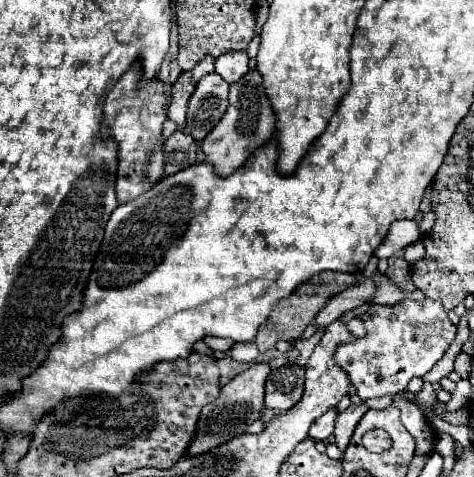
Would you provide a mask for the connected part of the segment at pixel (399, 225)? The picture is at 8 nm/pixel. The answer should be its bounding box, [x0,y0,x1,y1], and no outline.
[375,220,421,258]

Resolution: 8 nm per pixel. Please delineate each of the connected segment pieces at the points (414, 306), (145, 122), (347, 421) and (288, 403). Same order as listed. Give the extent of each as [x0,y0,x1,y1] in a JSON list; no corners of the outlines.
[[335,298,457,400],[105,70,169,204],[335,404,369,452],[265,364,305,412]]

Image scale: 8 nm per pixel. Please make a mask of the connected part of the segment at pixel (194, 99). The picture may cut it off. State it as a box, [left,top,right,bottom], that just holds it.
[187,72,229,142]

